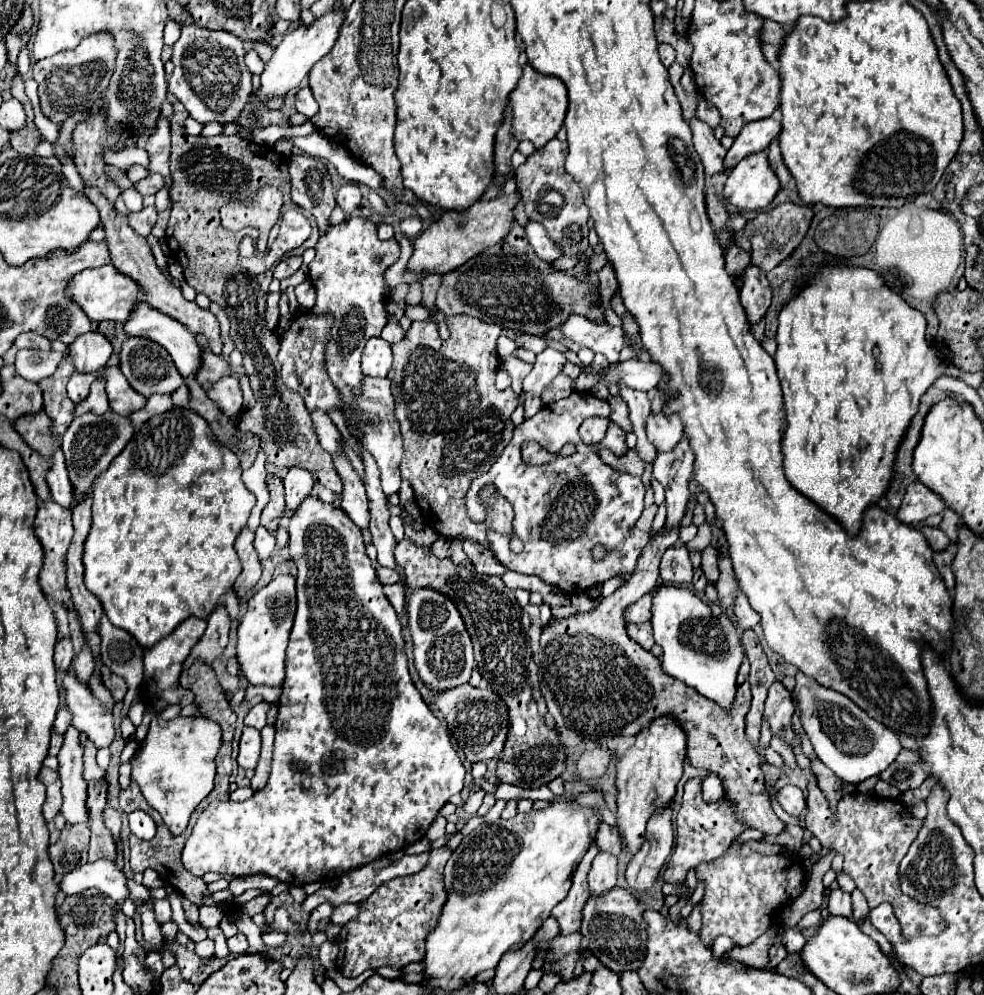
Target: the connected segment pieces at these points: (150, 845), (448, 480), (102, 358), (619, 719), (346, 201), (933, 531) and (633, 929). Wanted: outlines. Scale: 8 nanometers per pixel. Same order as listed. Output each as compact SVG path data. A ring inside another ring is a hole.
M210 796L206 798L206 802L202 802L202 804L196 808L196 812L194 812L194 814L192 814L192 818L190 818L190 826L188 826L188 830L186 830L182 836L174 836L174 834L170 834L170 830L168 830L168 828L166 828L166 824L162 822L162 818L154 820L154 822L156 822L156 826L158 826L158 832L156 832L154 840L144 842L144 840L140 841L133 834L130 834L129 836L131 848L130 868L132 868L132 872L134 872L134 874L136 874L136 872L144 872L146 868L156 870L156 872L160 874L160 878L162 878L166 884L170 884L172 888L176 888L180 894L184 894L184 896L186 896L192 904L196 904L198 908L200 908L200 906L216 906L218 902L212 898L212 892L208 890L208 886L206 886L206 882L204 882L202 878L192 876L188 870L184 870L184 868L182 868L182 860L180 860L180 846L184 846L184 840L186 840L186 836L190 834L192 824L198 820L198 816L200 816L202 808L206 808L208 804L210 804Z
M428 274L422 280L424 290L424 306L430 310L430 322L412 322L406 338L392 346L394 362L388 372L388 380L392 382L392 396L394 396L394 412L396 420L400 422L400 432L404 440L404 456L400 462L402 478L410 480L414 488L414 498L422 510L422 520L426 526L434 528L438 534L446 538L470 538L484 548L486 542L486 526L472 522L466 514L466 492L474 478L482 476L490 466L500 458L504 446L510 442L512 436L512 420L510 414L520 404L518 394L512 388L504 392L496 390L494 376L500 366L500 358L496 352L496 340L502 332L500 326L486 326L476 318L466 316L450 316L448 328L450 338L444 342L438 336L438 326L434 322L434 298L440 286L440 274Z
M86 332L68 346L68 354L78 372L98 372L106 366L112 344L100 332Z
M678 528L658 530L658 534L654 538L650 538L650 542L644 546L644 550L638 558L636 572L622 588L618 588L612 596L602 598L602 602L586 614L578 612L564 620L552 618L544 626L542 638L540 638L540 648L534 654L534 662L538 666L538 676L540 676L540 692L548 704L548 712L556 720L556 726L562 730L564 728L576 730L578 734L584 736L586 742L598 742L606 736L620 736L620 734L636 736L638 730L646 728L648 722L652 722L658 714L674 714L678 718L678 722L682 724L682 728L688 732L690 764L718 774L718 778L722 780L724 792L726 792L726 800L732 806L736 806L736 816L742 822L746 822L750 828L756 828L764 834L780 834L784 830L784 822L780 822L776 818L776 814L770 806L770 796L764 788L764 774L760 770L760 756L744 734L744 716L746 716L752 700L749 683L750 663L747 656L744 657L740 666L738 696L736 696L734 708L730 710L730 714L726 714L722 708L718 708L718 704L710 702L708 698L702 698L696 690L690 690L688 686L682 686L682 682L678 682L676 678L664 674L660 668L660 660L656 656L652 656L648 650L642 650L642 646L638 646L626 634L626 618L624 618L626 608L654 588L654 584L660 576L660 570L658 570L660 558L664 554L664 550L668 546L672 546L676 540L678 540Z
M344 184L336 192L336 202L346 214L354 214L360 208L360 188L356 184Z
M924 526L922 534L928 540L928 544L930 544L932 550L946 550L948 544L950 544L950 540L946 538L946 534L940 528L928 528L928 526Z
M614 888L610 894L604 894L602 898L590 898L582 910L582 944L584 948L594 954L606 968L610 968L616 974L622 974L626 970L638 972L642 966L642 958L646 956L646 922L642 918L646 906L640 896L636 896L632 890Z

